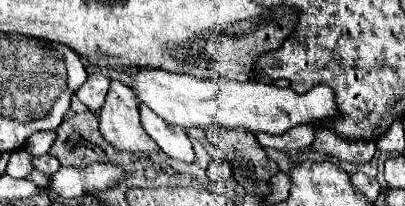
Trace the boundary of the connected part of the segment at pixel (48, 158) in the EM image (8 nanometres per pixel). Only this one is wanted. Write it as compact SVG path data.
M43 154L43 156L35 158L35 168L41 170L43 174L47 174L47 176L53 176L55 170L61 168L61 164L59 164L59 160L55 160L55 156L51 156L51 154Z

